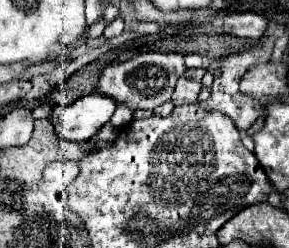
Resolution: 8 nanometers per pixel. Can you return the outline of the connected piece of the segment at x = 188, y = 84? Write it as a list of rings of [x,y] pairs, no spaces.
[[[197,68],[197,70],[185,70],[185,74],[179,78],[173,98],[171,102],[175,106],[179,104],[195,104],[199,98],[199,90],[201,90],[201,78],[205,74],[205,68]]]

